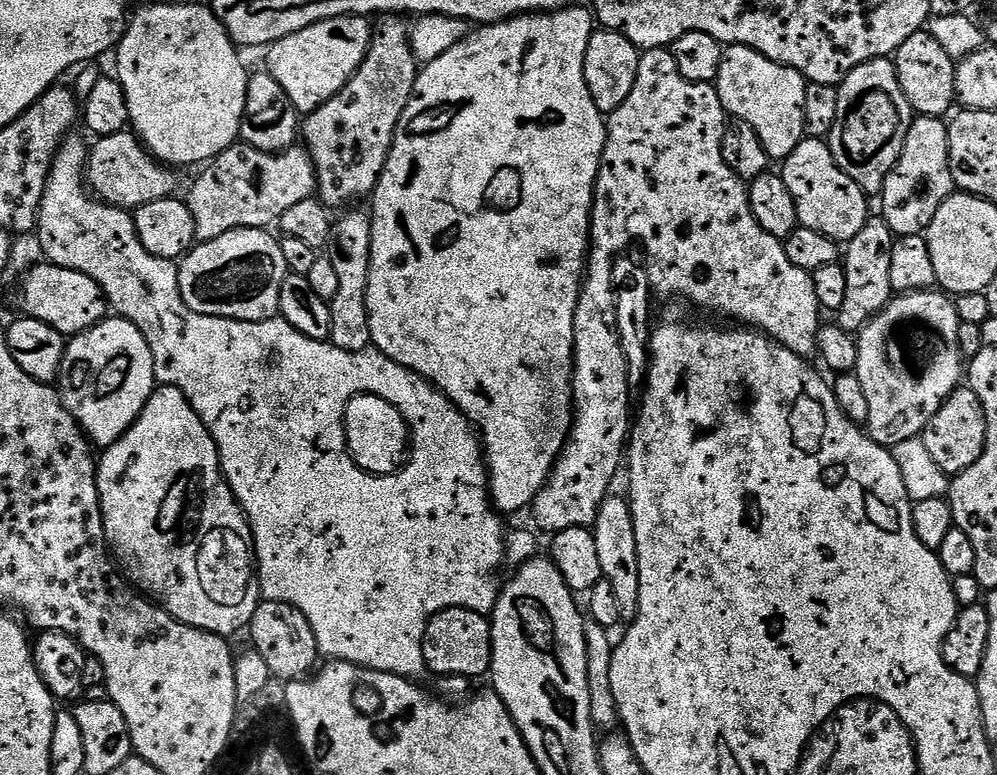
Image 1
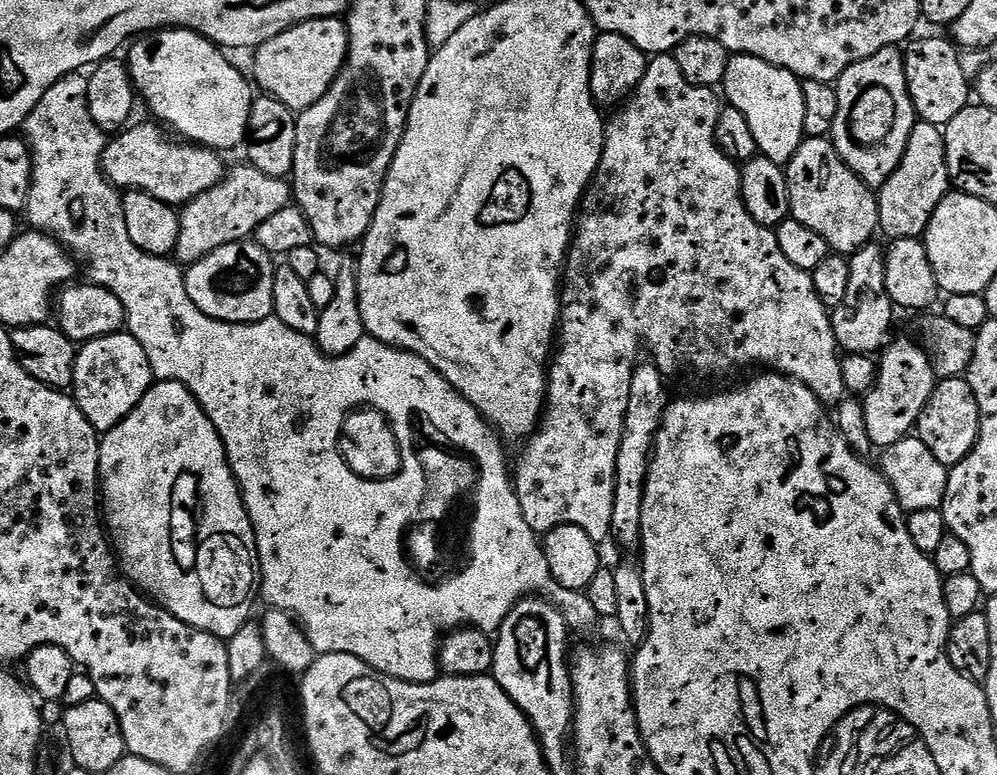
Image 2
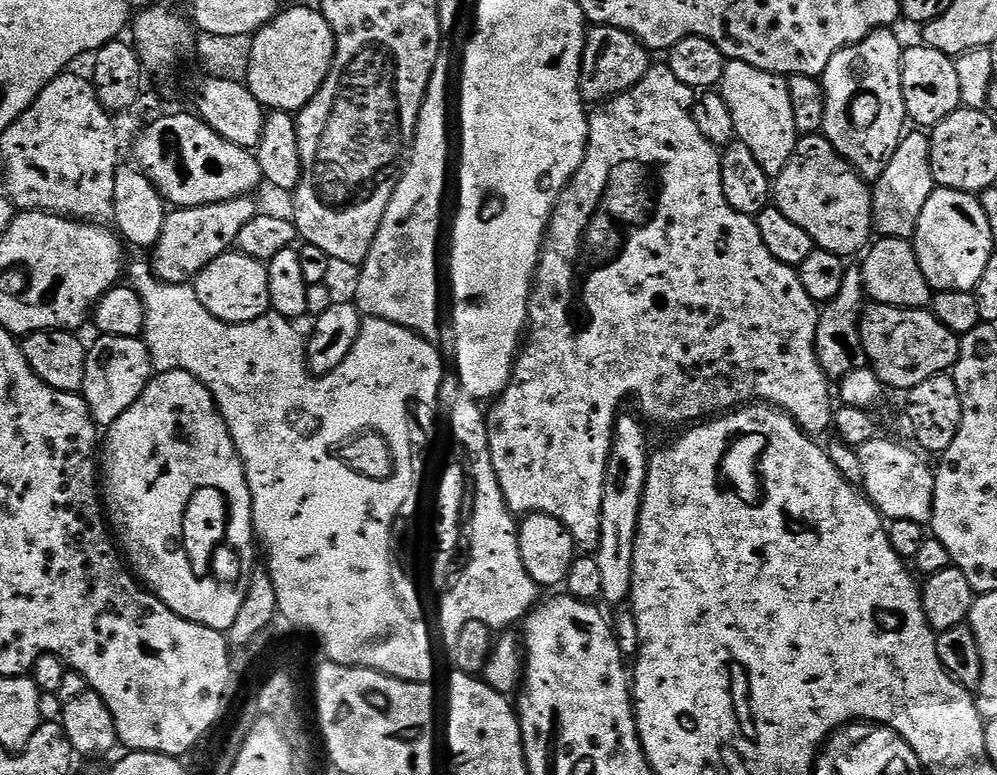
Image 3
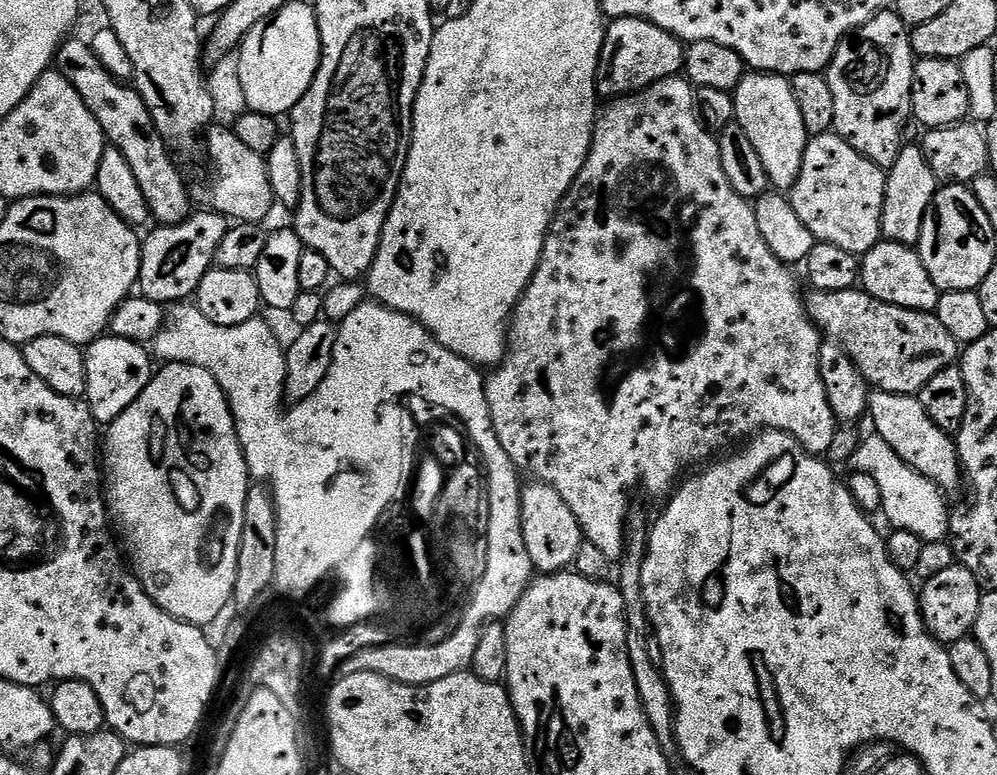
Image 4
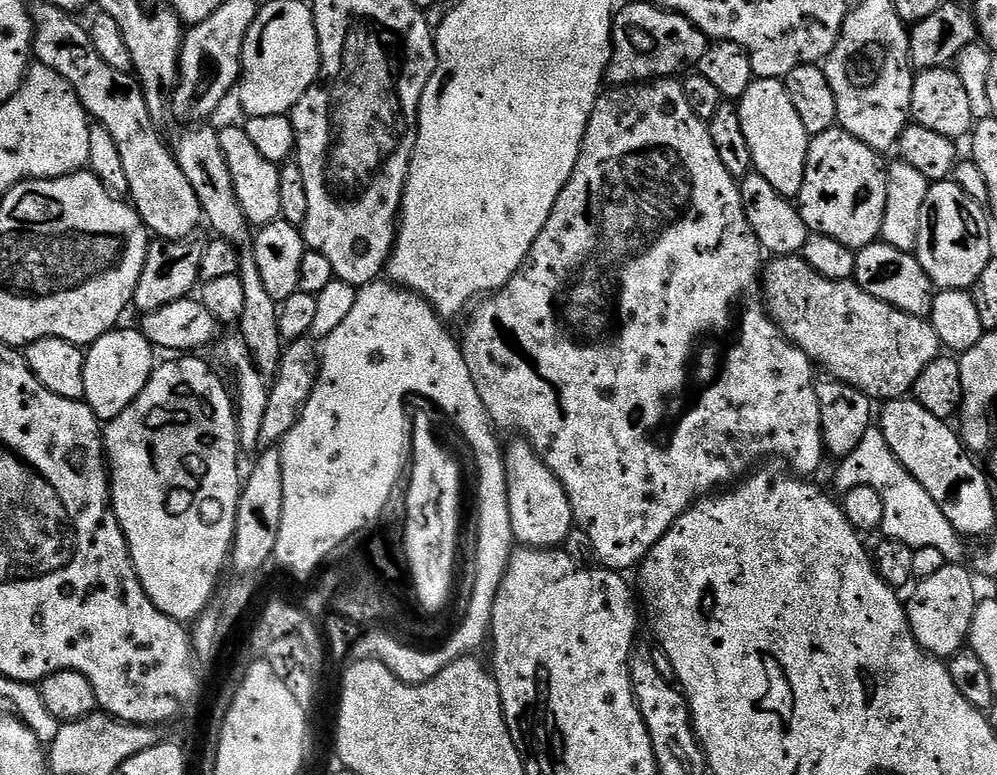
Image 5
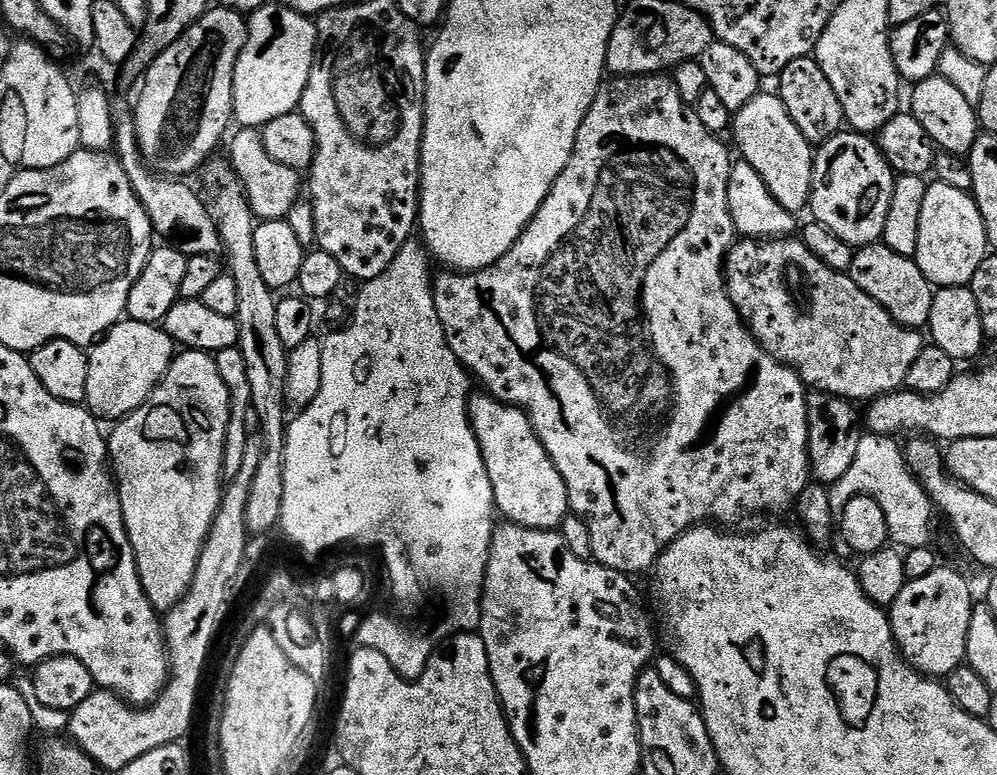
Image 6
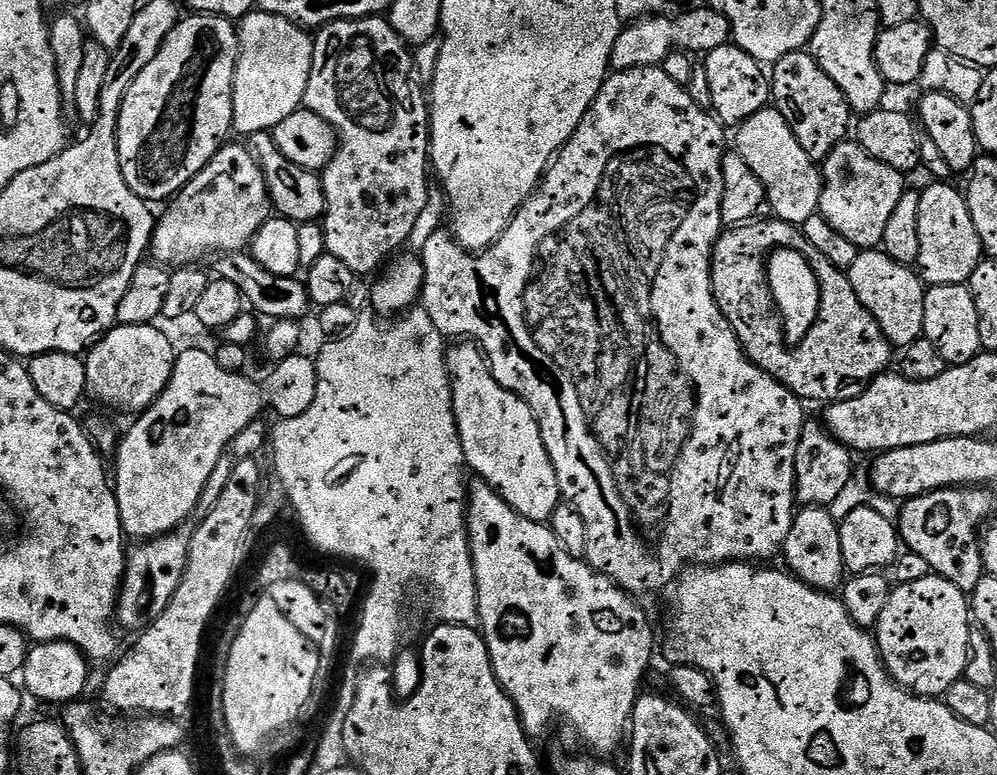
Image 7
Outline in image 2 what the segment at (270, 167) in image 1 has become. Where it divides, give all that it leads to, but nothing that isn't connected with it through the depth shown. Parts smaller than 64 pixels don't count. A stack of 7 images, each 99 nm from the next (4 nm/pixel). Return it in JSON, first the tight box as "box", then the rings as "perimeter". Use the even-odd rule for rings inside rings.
{"box":[175,162,293,266],"perimeter":[[[241,162],[237,168],[229,167],[225,171],[224,180],[218,182],[218,186],[206,190],[206,194],[198,194],[198,198],[179,209],[180,229],[175,259],[181,265],[191,266],[222,246],[247,241],[258,226],[266,222],[266,218],[289,207],[292,199],[293,194],[287,179],[270,178],[247,162]]]}

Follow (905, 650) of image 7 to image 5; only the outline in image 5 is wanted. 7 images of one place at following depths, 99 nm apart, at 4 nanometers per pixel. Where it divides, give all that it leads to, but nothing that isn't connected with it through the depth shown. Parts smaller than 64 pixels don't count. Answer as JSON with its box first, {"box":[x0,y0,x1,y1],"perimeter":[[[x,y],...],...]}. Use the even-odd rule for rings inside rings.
{"box":[906,563,978,658],"perimeter":[[[945,563],[944,568],[938,570],[938,574],[930,574],[930,578],[919,581],[915,585],[916,589],[911,589],[912,597],[907,597],[906,600],[908,621],[914,638],[931,656],[947,658],[959,648],[965,647],[970,622],[978,603],[975,582],[977,583],[973,573],[963,563]]]}

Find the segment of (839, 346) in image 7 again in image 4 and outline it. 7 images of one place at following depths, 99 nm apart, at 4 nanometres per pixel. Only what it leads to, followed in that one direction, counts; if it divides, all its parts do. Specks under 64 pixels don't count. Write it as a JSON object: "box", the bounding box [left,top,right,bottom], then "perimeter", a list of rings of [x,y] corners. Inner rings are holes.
{"box":[808,287,961,396],"perimeter":[[[859,287],[837,292],[809,291],[808,316],[825,337],[841,344],[873,389],[916,396],[944,368],[951,368],[961,355],[954,334],[931,312],[919,312],[882,302]]]}

